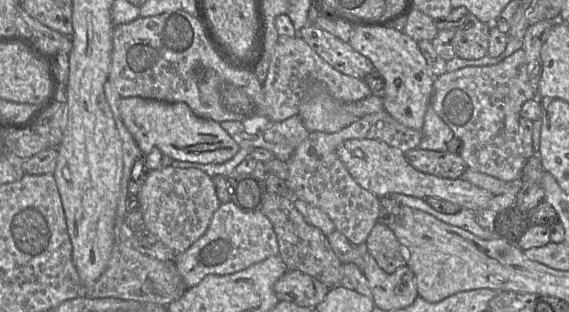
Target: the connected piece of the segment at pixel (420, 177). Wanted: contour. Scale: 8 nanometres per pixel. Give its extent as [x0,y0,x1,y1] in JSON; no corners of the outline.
[337,139,493,212]

